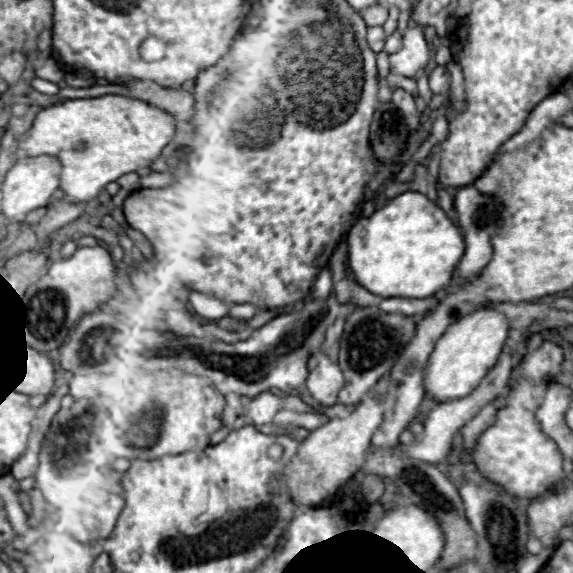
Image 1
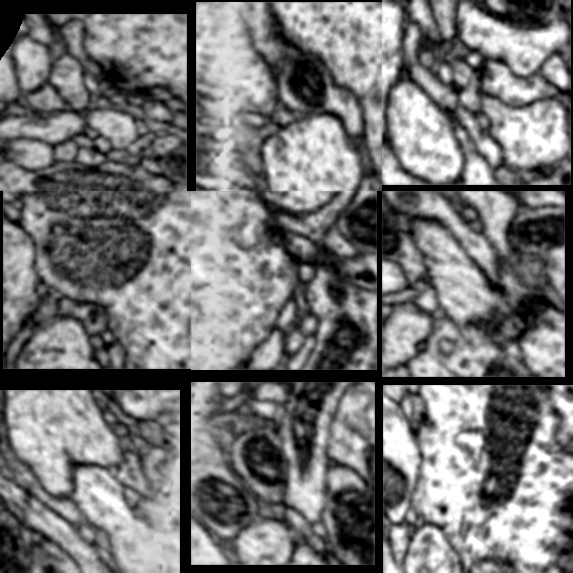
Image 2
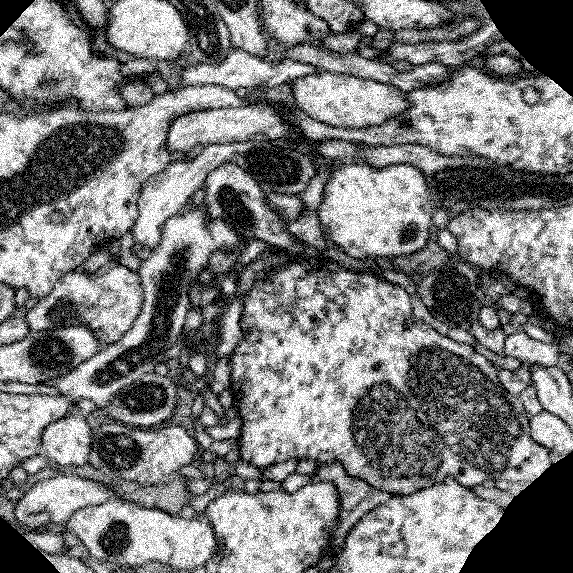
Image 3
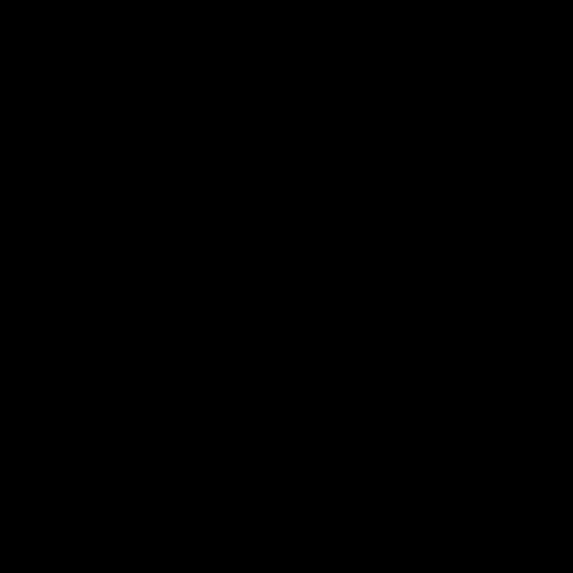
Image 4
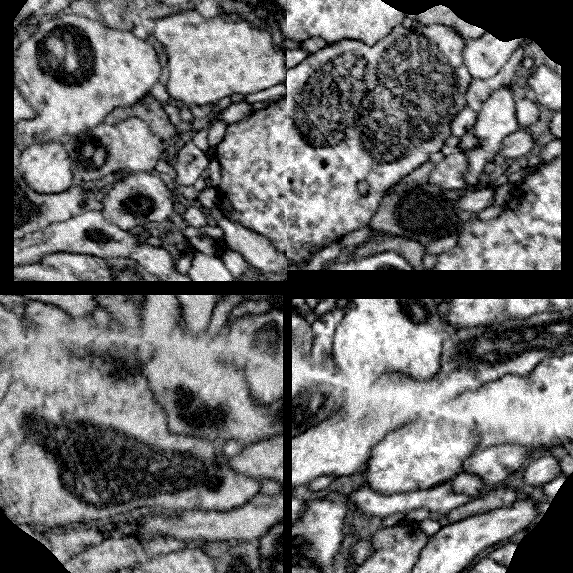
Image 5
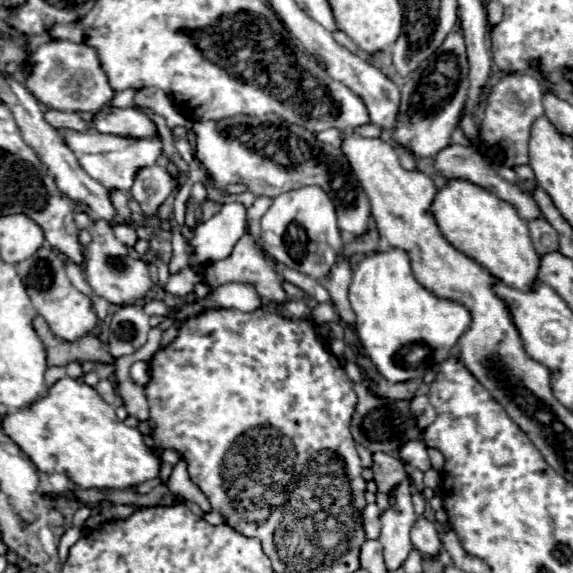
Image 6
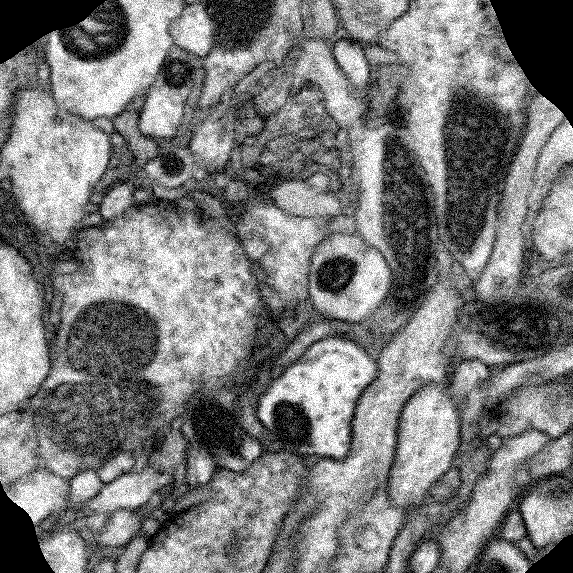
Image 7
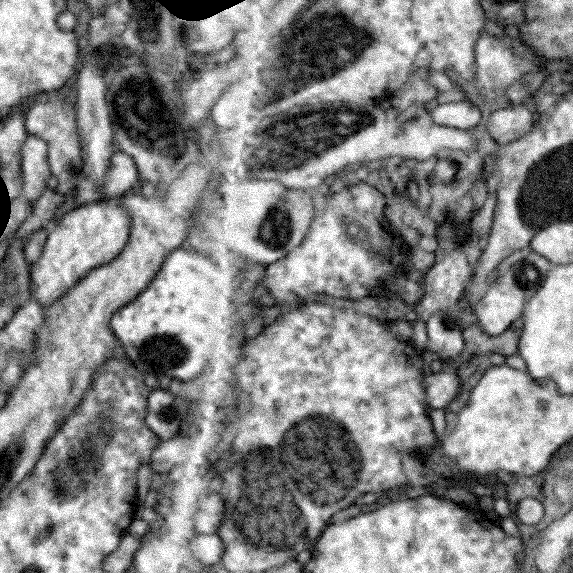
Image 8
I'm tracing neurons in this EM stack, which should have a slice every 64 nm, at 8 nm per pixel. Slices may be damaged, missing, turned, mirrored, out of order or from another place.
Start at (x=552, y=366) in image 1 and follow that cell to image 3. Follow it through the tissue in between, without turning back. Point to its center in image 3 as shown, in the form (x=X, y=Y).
(x=287, y=23)

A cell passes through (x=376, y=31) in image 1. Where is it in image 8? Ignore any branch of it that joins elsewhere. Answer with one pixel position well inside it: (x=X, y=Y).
(x=211, y=515)

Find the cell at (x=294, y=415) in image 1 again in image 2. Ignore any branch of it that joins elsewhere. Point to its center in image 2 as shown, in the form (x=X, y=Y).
(x=426, y=301)

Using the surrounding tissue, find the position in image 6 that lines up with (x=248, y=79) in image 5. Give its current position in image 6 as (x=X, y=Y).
(x=133, y=443)

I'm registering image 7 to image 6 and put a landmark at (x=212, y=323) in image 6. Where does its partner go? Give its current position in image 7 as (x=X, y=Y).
(x=216, y=230)

